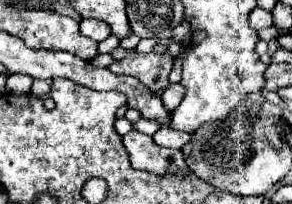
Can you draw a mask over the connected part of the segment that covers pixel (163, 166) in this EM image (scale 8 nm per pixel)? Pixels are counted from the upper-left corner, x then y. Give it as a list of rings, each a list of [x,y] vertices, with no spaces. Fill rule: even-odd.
[[[134,129],[128,135],[124,135],[122,141],[130,155],[130,163],[134,169],[142,169],[142,171],[154,173],[158,177],[162,177],[162,175],[186,177],[190,173],[180,149],[160,147],[152,141],[152,137],[148,137],[140,131],[134,131]]]

